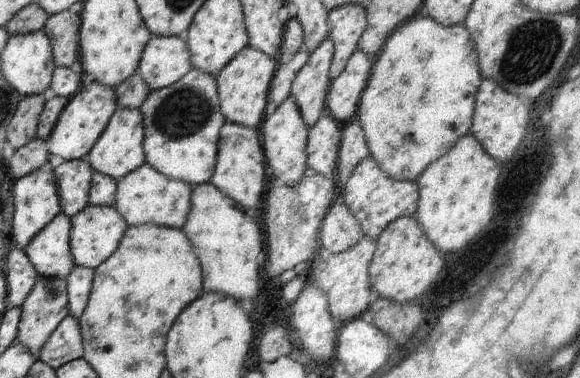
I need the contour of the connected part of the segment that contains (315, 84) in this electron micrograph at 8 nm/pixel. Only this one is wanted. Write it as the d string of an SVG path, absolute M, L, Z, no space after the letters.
M331 37L327 38L326 41L319 46L317 51L310 54L310 62L302 69L292 87L292 96L297 102L297 107L302 111L302 116L307 127L313 127L319 119L322 118L327 108L327 94L330 93L330 85L332 84L330 80L330 69L334 61L333 53L335 53L333 40Z

